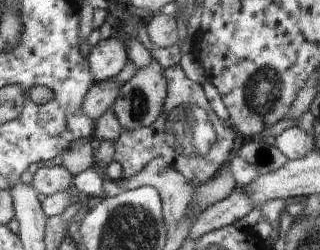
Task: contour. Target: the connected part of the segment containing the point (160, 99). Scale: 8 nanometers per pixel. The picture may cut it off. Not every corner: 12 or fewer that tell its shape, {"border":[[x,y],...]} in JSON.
{"border":[[153,59],[121,85],[111,109],[122,129],[152,125],[168,85]]}

